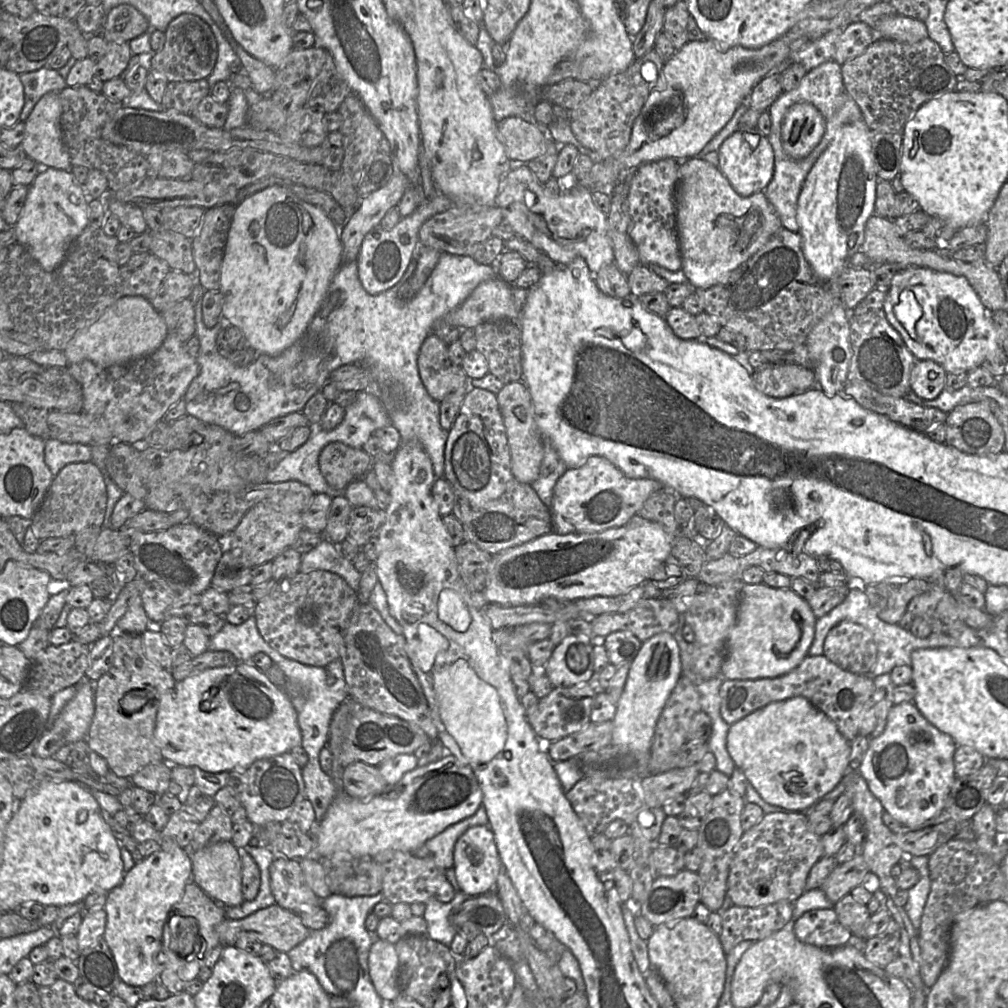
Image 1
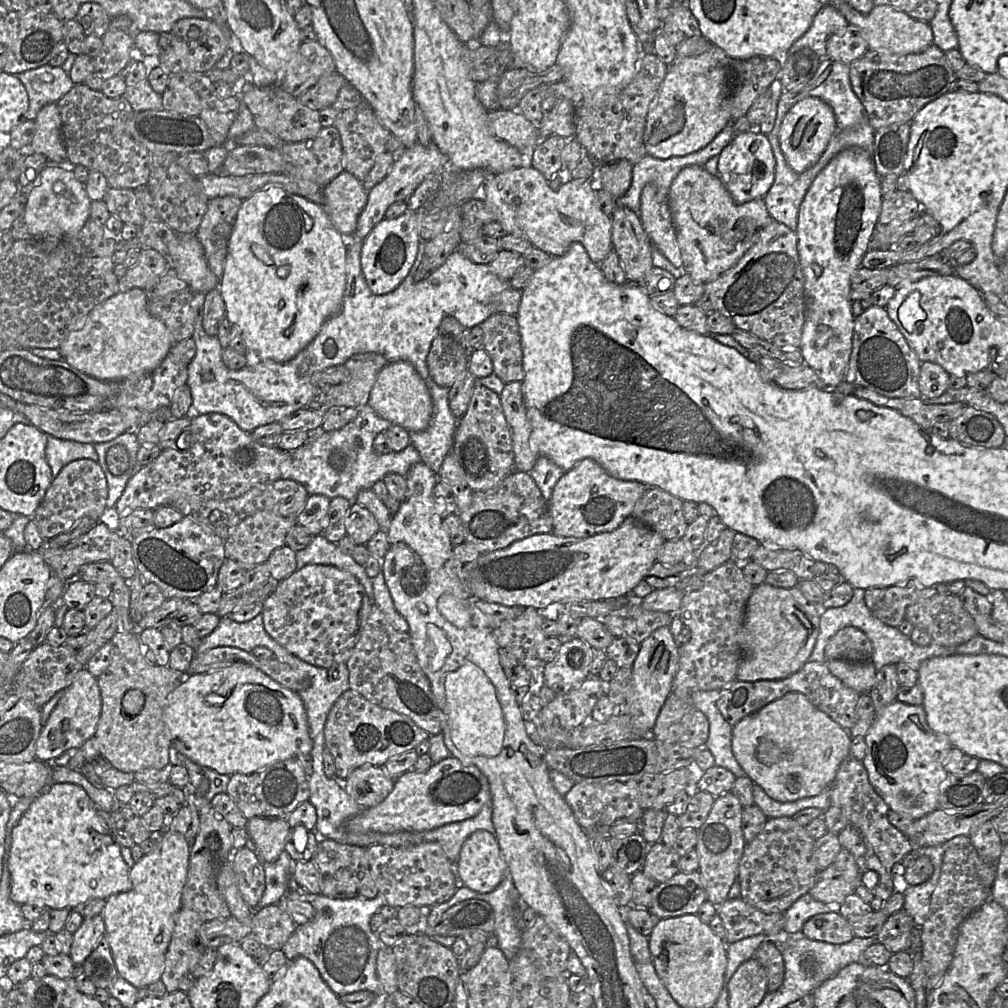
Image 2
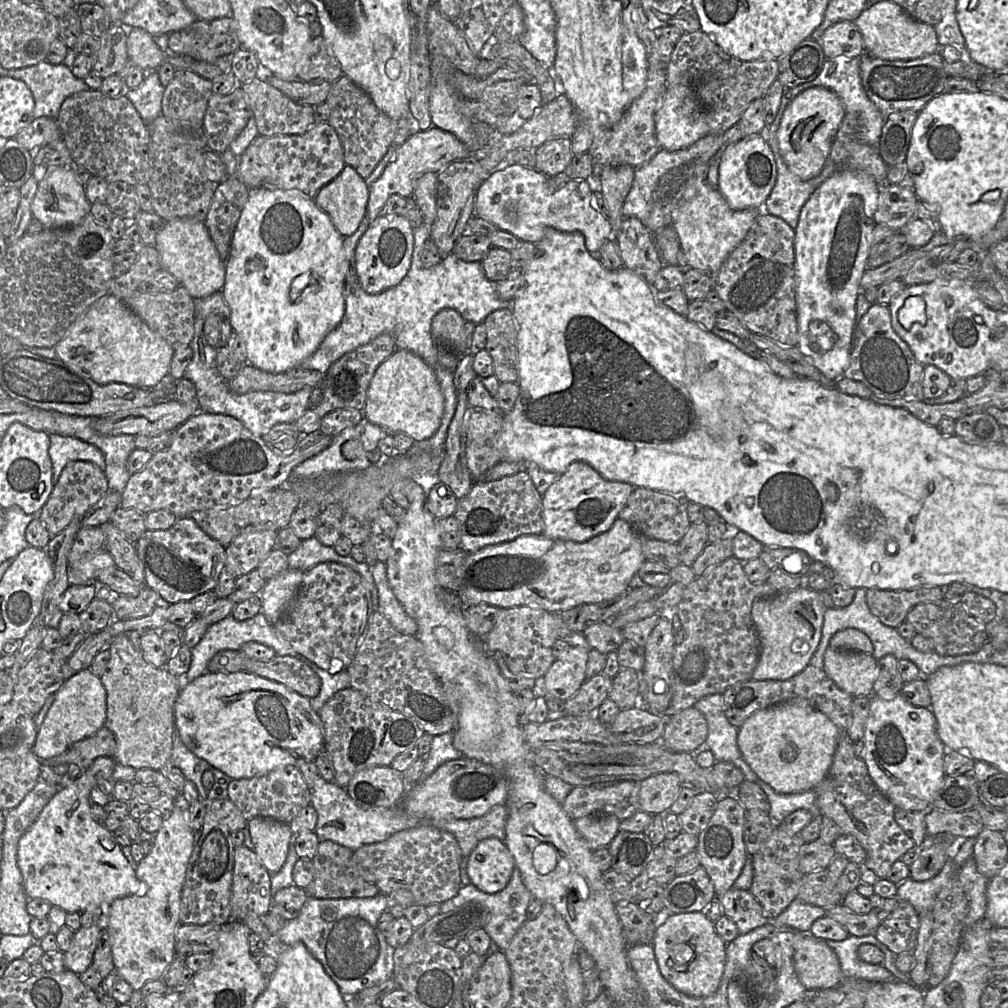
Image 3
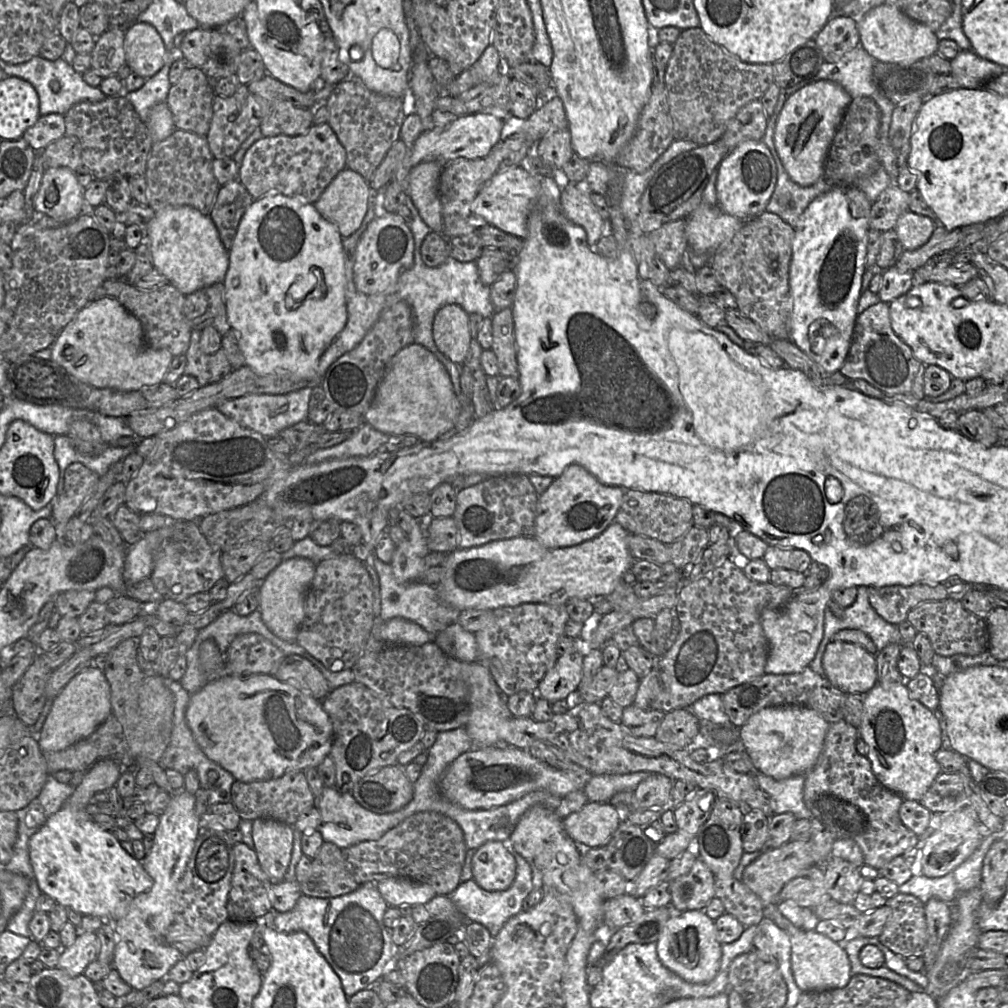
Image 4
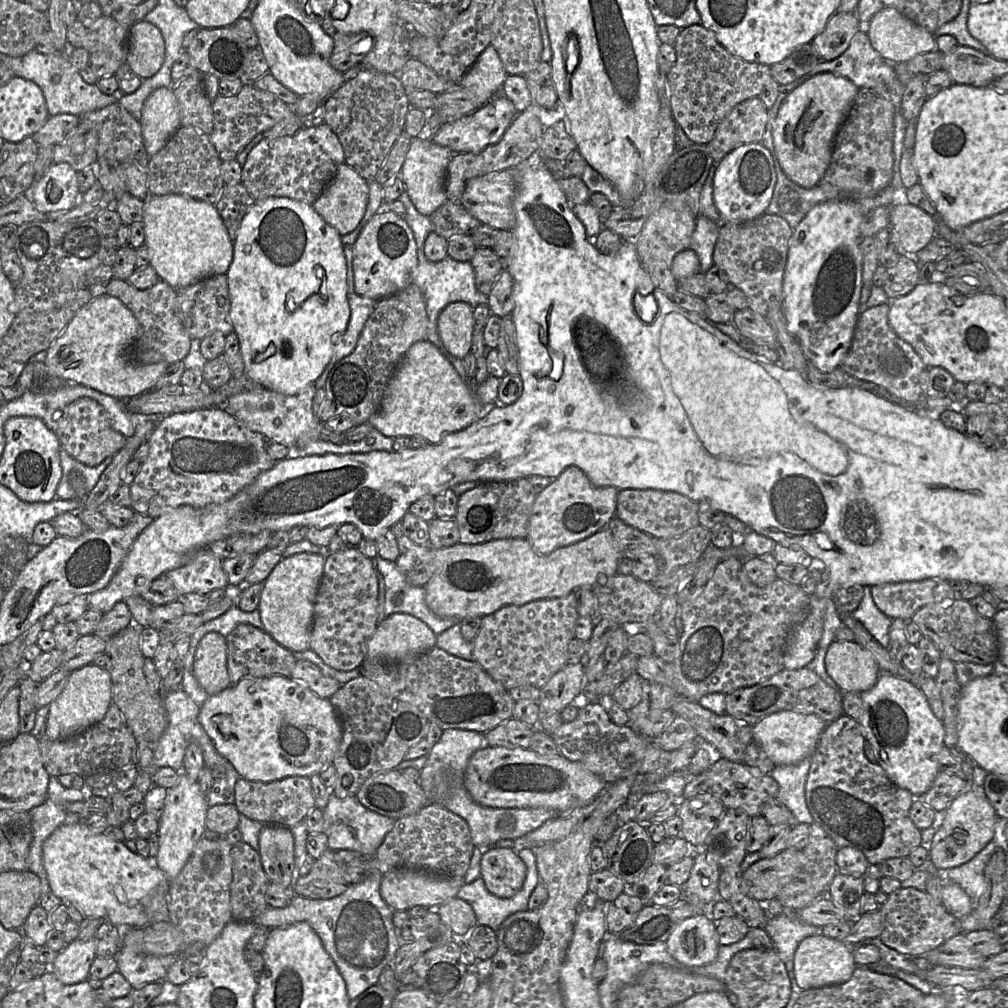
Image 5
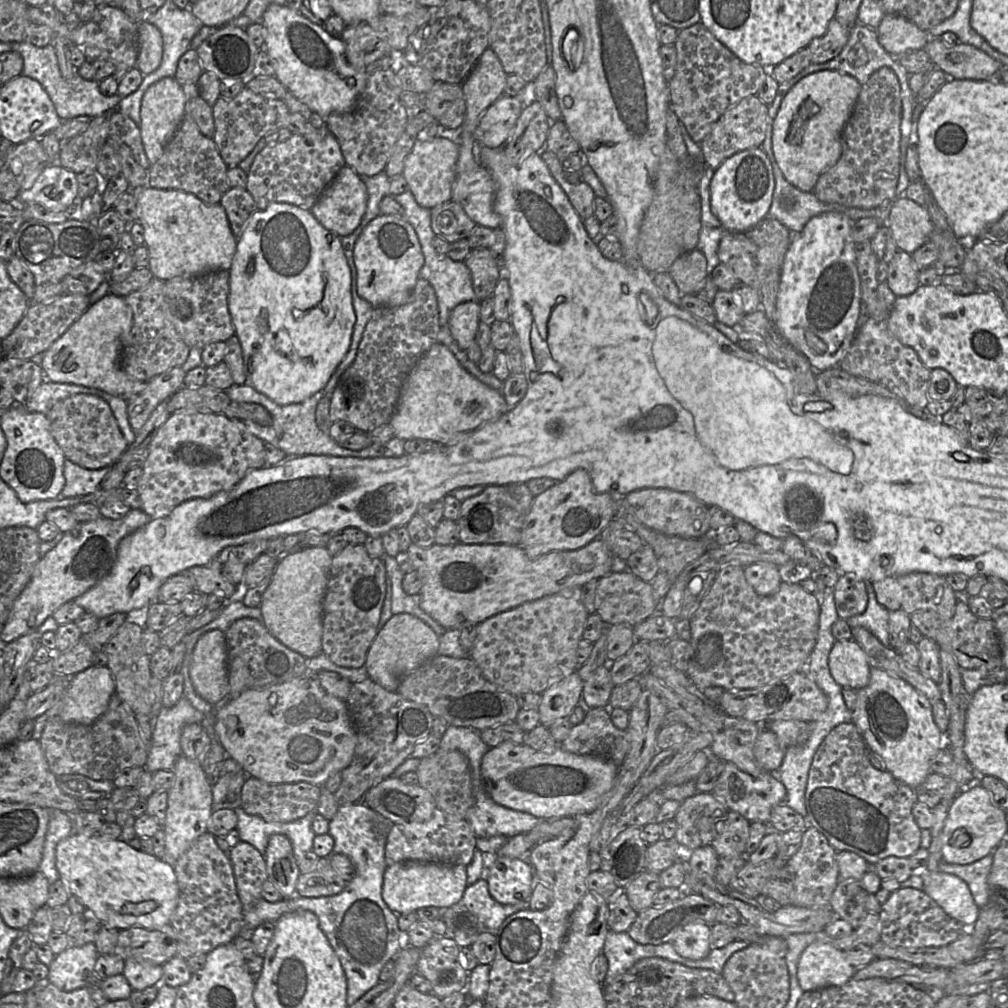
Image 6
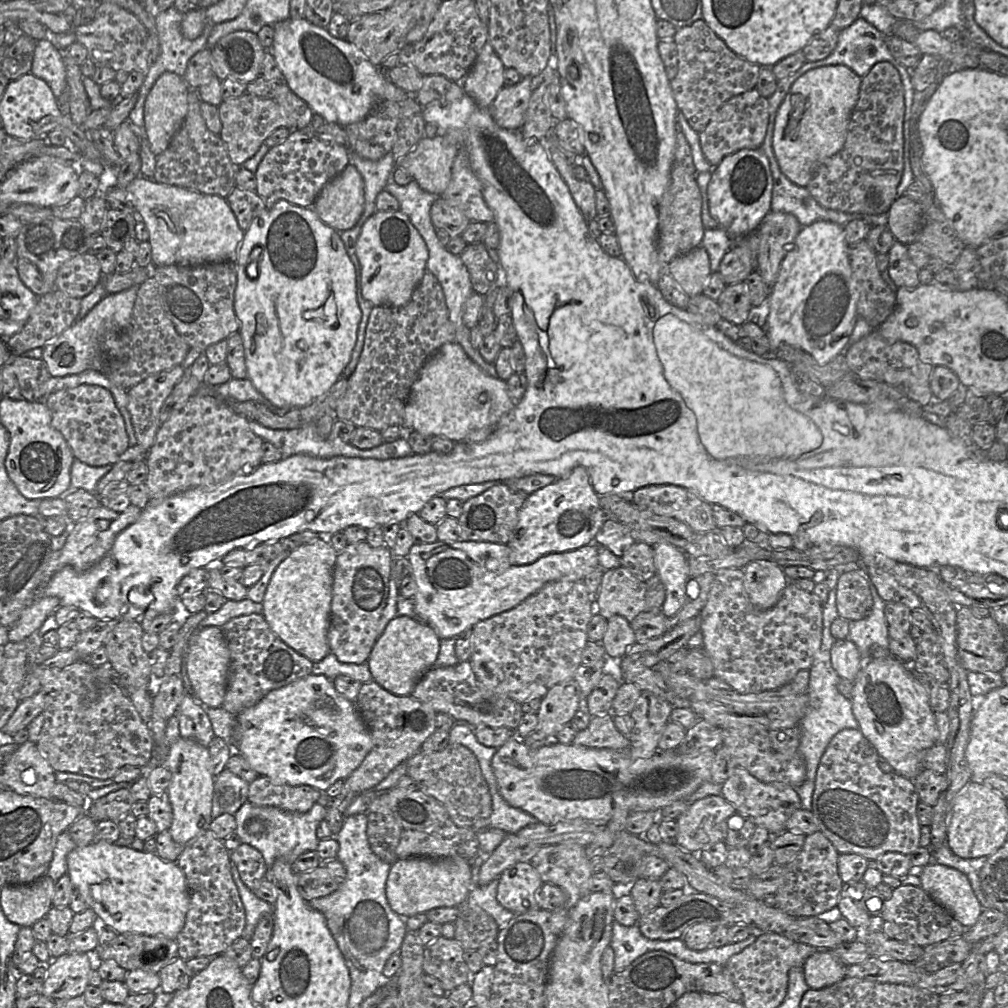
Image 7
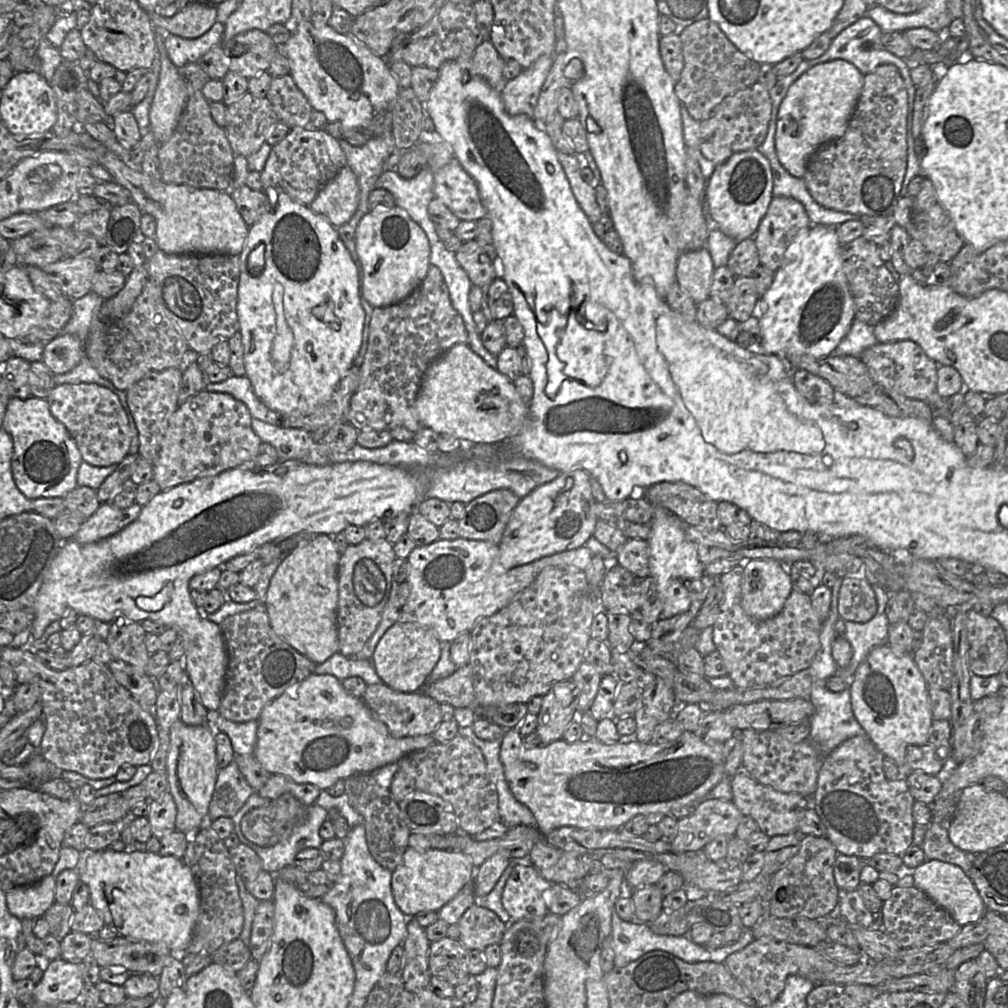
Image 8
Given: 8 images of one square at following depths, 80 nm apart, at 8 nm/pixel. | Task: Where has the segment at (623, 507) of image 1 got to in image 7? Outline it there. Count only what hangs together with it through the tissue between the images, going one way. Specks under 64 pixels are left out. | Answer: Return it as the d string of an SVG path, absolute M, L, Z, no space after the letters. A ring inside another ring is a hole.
M575 467L566 476L527 496L507 544L510 549L509 562L513 565L531 564L550 553L562 553L589 545L594 542L606 519L588 472L584 467Z

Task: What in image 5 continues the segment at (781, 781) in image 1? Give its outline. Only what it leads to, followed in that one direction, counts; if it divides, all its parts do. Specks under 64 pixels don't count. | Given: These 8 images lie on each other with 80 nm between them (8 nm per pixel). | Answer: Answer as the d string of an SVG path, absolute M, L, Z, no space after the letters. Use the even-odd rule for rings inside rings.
M780 711L766 716L752 726L755 742L775 766L793 765L812 756L827 723L815 714Z

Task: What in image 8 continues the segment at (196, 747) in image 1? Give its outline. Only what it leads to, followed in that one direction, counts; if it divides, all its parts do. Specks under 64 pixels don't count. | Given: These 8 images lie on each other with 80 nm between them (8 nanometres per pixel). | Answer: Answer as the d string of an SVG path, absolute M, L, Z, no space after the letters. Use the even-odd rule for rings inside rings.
M311 674L290 687L263 708L257 721L257 742L253 756L262 767L272 775L280 774L296 783L313 784L321 790L327 790L338 780L355 774L371 774L435 743L433 734L394 738L361 698L349 694L340 680L328 674Z

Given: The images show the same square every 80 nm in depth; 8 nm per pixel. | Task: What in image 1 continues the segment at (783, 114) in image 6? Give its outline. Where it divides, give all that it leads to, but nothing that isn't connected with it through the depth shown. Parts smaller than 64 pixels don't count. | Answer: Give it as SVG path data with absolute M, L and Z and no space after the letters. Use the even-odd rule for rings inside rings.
M794 104L787 111L781 126L785 153L795 160L807 157L821 141L825 129L826 119L813 104Z

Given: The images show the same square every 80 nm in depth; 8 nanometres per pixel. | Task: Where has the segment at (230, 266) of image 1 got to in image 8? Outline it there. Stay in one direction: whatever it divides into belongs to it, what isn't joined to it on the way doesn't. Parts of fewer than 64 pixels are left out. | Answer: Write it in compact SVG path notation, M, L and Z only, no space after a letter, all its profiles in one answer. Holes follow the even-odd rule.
M281 197L272 211L249 227L239 256L236 313L244 349L245 376L257 397L280 417L311 414L331 398L361 347L365 311L358 295L357 267L337 228L323 215L315 213L309 205ZM249 257L256 264L264 259L260 274L249 272ZM336 317L340 322L338 330L327 325Z

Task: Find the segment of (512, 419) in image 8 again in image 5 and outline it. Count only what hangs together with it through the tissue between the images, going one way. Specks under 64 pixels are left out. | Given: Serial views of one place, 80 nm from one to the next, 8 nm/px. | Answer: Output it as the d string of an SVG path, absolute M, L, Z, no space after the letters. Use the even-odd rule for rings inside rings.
M423 340L413 344L404 354L390 378L379 410L368 420L375 430L390 438L422 437L428 443L438 444L447 435L469 427L483 417L483 407L468 384L452 364L432 343Z

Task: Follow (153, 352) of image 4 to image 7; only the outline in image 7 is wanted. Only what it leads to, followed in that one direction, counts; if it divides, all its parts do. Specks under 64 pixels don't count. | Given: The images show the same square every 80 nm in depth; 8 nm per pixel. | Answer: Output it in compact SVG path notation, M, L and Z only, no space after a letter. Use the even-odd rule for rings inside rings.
M140 285L127 290L107 294L83 318L77 319L69 328L43 347L42 360L53 377L79 374L85 370L101 371L109 356L110 342L115 340L130 323L135 299Z

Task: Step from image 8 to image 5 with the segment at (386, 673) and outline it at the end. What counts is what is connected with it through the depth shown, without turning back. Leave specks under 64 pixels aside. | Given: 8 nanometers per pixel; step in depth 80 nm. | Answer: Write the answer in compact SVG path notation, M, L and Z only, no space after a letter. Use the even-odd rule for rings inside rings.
M395 613L382 620L367 647L367 661L412 661L436 646L437 635L420 619Z

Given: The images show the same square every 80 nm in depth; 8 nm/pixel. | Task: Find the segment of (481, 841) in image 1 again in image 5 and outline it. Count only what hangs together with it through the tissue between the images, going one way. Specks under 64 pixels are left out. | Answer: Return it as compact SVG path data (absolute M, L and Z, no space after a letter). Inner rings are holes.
M492 846L483 852L480 878L487 890L499 898L511 898L519 892L526 871L526 865L513 849Z

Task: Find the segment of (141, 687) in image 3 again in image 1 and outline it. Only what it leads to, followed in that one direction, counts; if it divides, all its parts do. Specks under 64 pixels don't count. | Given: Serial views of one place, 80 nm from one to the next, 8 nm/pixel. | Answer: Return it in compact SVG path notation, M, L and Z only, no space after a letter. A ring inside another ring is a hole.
M114 633L113 663L110 669L95 683L95 712L87 735L87 744L107 762L109 771L121 778L131 778L149 764L164 761L154 737L159 701L163 694L176 684L170 669L164 669L149 660L141 636ZM131 690L144 690L148 702L139 711L126 715L120 707L121 699Z

